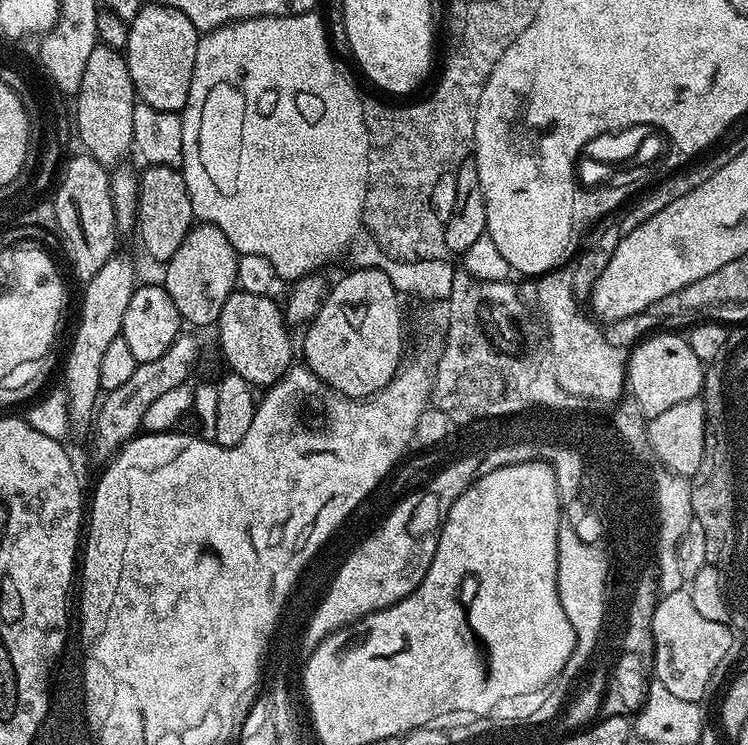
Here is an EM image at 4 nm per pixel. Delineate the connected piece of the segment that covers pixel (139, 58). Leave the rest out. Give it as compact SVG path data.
M152 2L145 3L127 27L126 59L137 97L154 106L154 110L183 113L190 94L190 78L194 78L194 58L201 37L194 22L176 8Z

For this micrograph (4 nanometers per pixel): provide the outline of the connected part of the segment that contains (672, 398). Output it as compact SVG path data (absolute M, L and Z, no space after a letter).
M649 335L635 345L628 356L626 384L630 396L647 418L662 414L662 410L670 410L670 406L678 406L678 402L697 399L699 388L705 385L705 365L700 363L698 354L690 350L687 339L683 335L656 335Z

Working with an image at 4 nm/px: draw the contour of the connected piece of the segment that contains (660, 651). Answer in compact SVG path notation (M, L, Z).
M687 587L661 595L652 620L654 679L677 698L695 704L704 702L716 671L732 652L732 634L729 625L706 618L694 607L694 598Z

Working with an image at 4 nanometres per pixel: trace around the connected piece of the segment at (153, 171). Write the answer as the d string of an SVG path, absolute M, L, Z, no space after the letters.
M147 165L145 171L139 175L139 194L137 196L137 225L140 224L140 238L142 246L147 254L158 264L165 264L174 256L176 250L187 238L189 230L194 226L195 216L193 214L193 203L190 202L189 191L183 173L177 168L164 165Z

